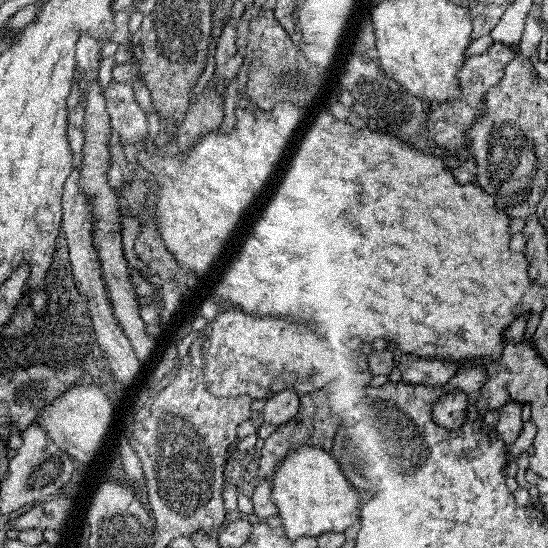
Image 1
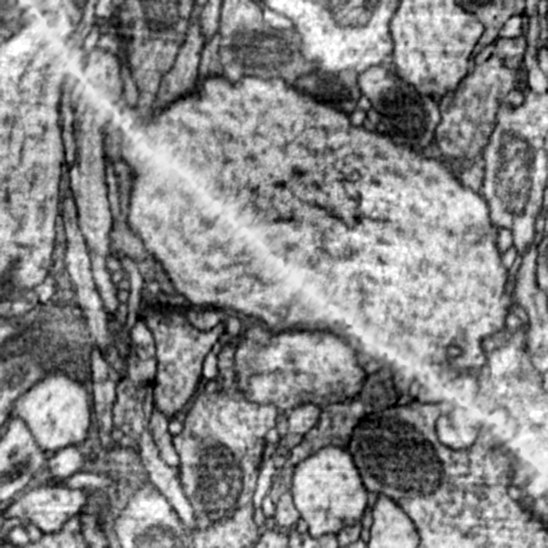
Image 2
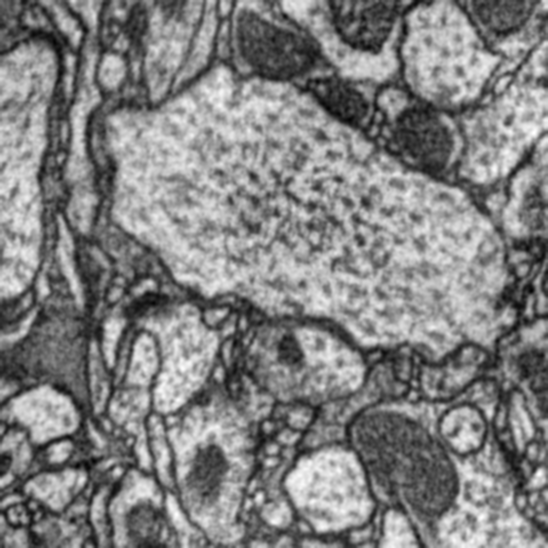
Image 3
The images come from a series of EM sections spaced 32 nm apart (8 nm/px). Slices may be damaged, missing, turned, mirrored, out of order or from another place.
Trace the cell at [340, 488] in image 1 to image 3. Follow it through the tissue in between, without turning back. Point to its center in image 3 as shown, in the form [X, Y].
[331, 489]

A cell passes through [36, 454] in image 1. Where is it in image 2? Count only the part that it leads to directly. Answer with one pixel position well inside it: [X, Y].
[15, 462]

